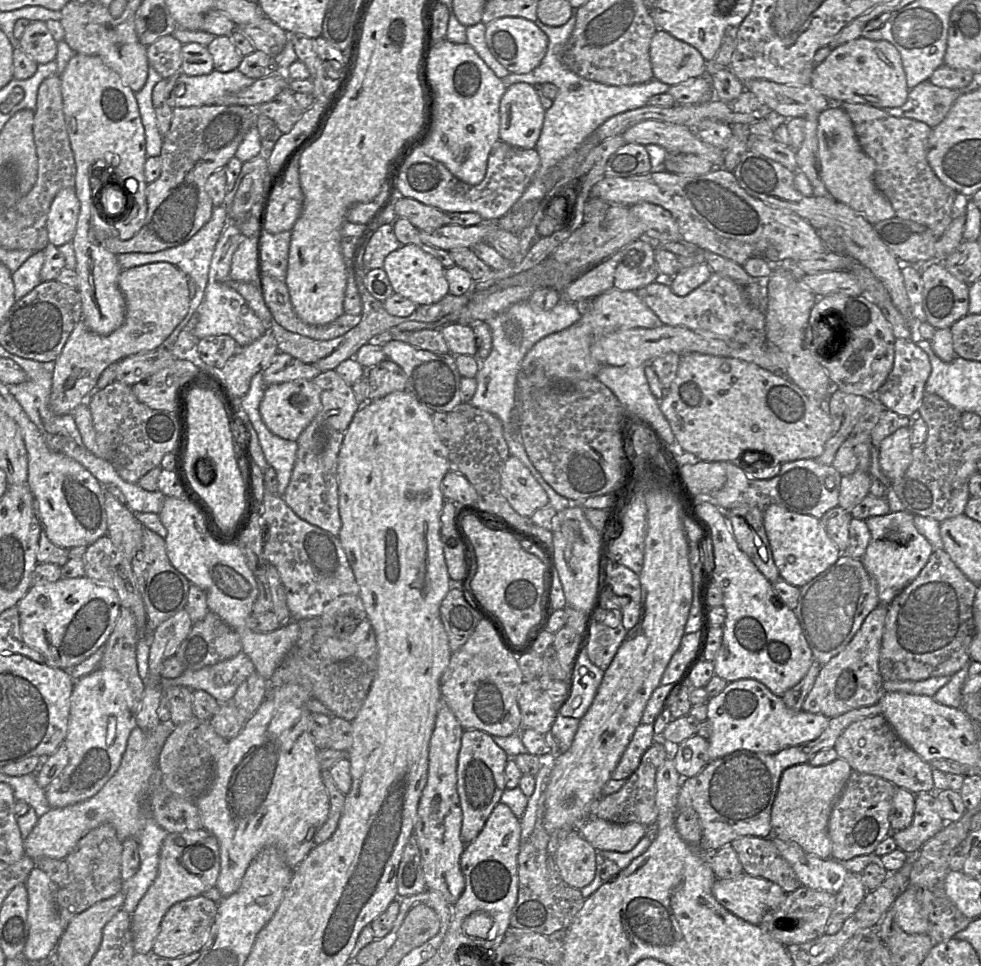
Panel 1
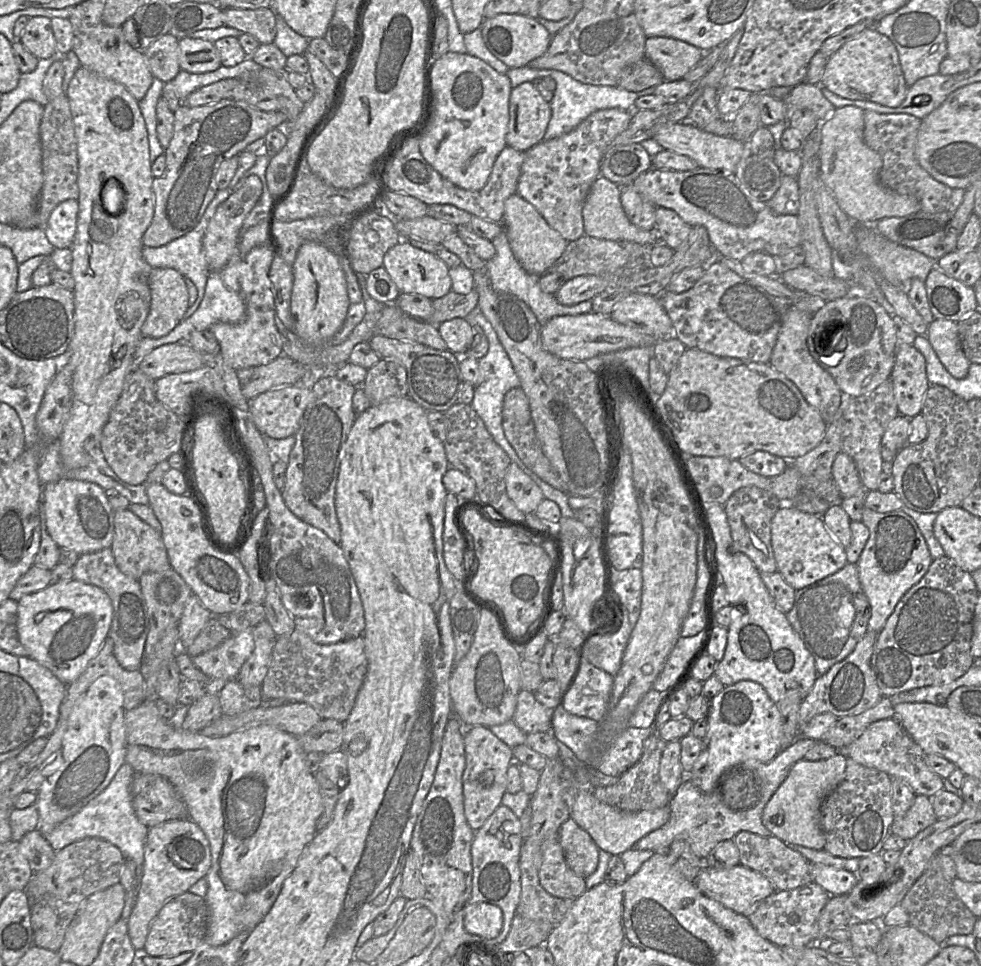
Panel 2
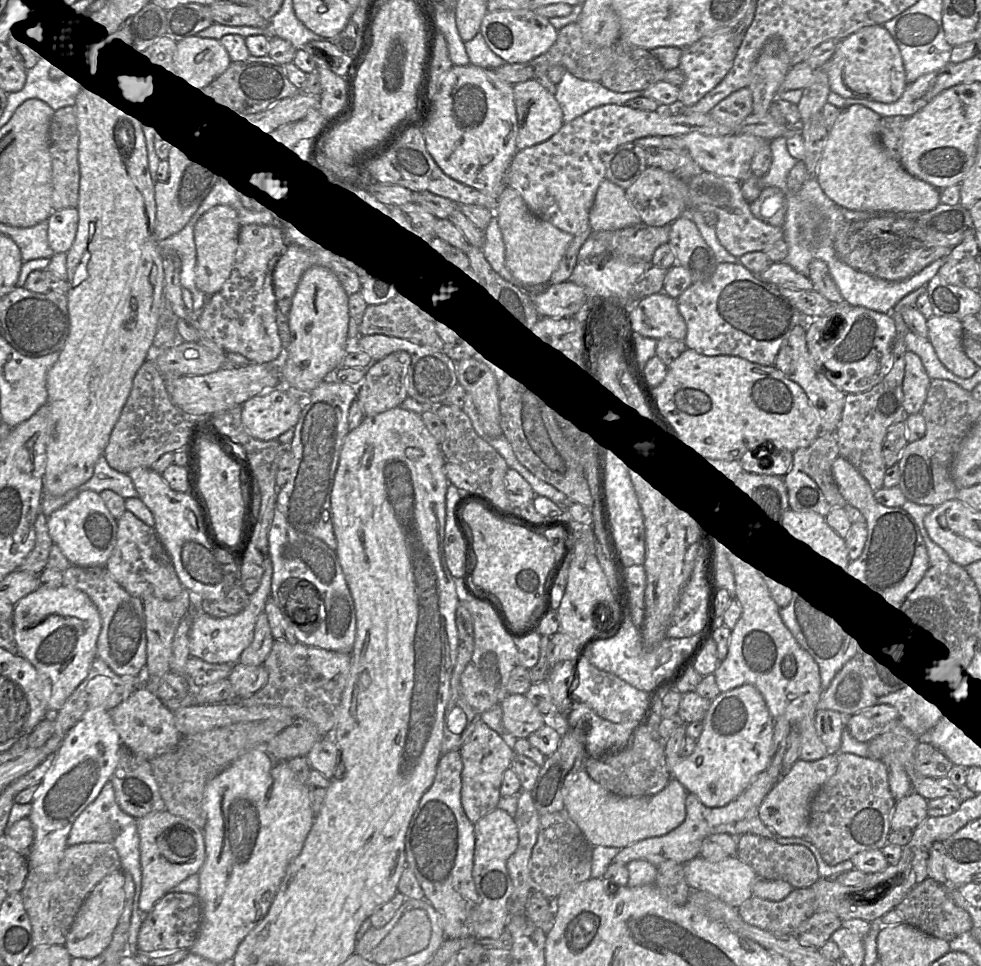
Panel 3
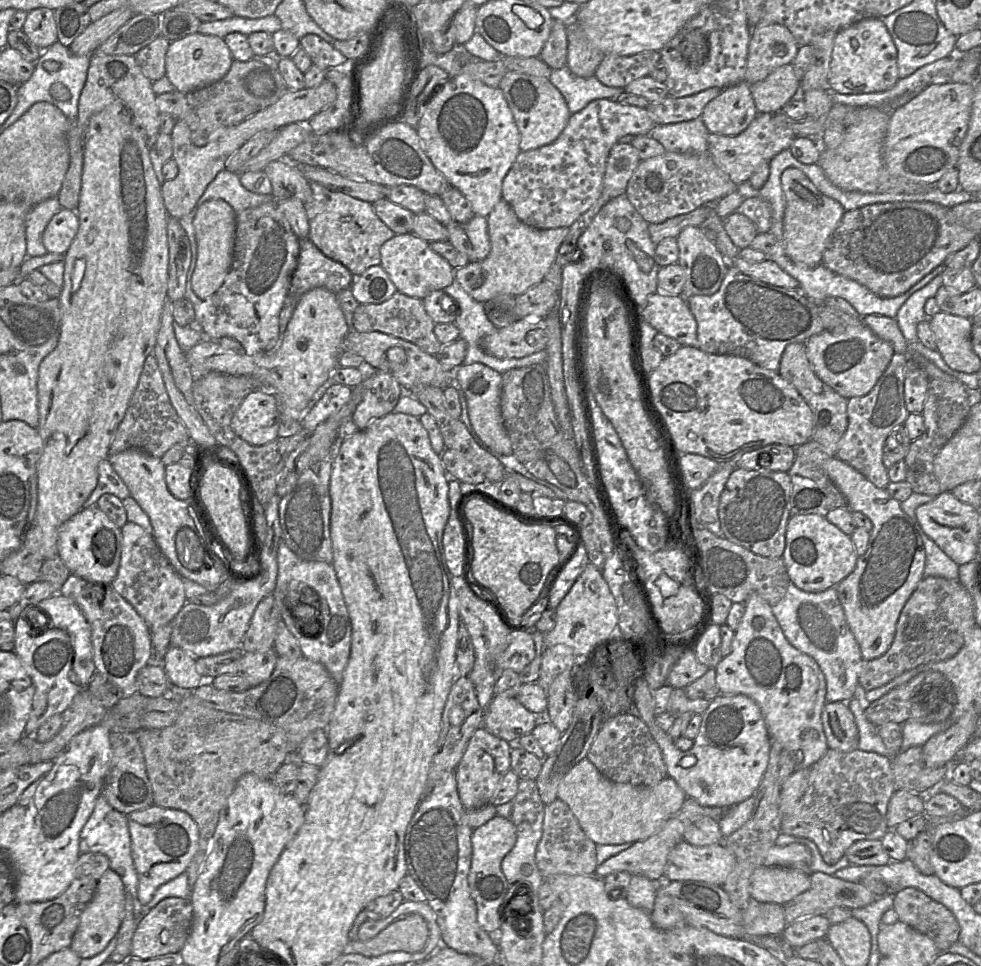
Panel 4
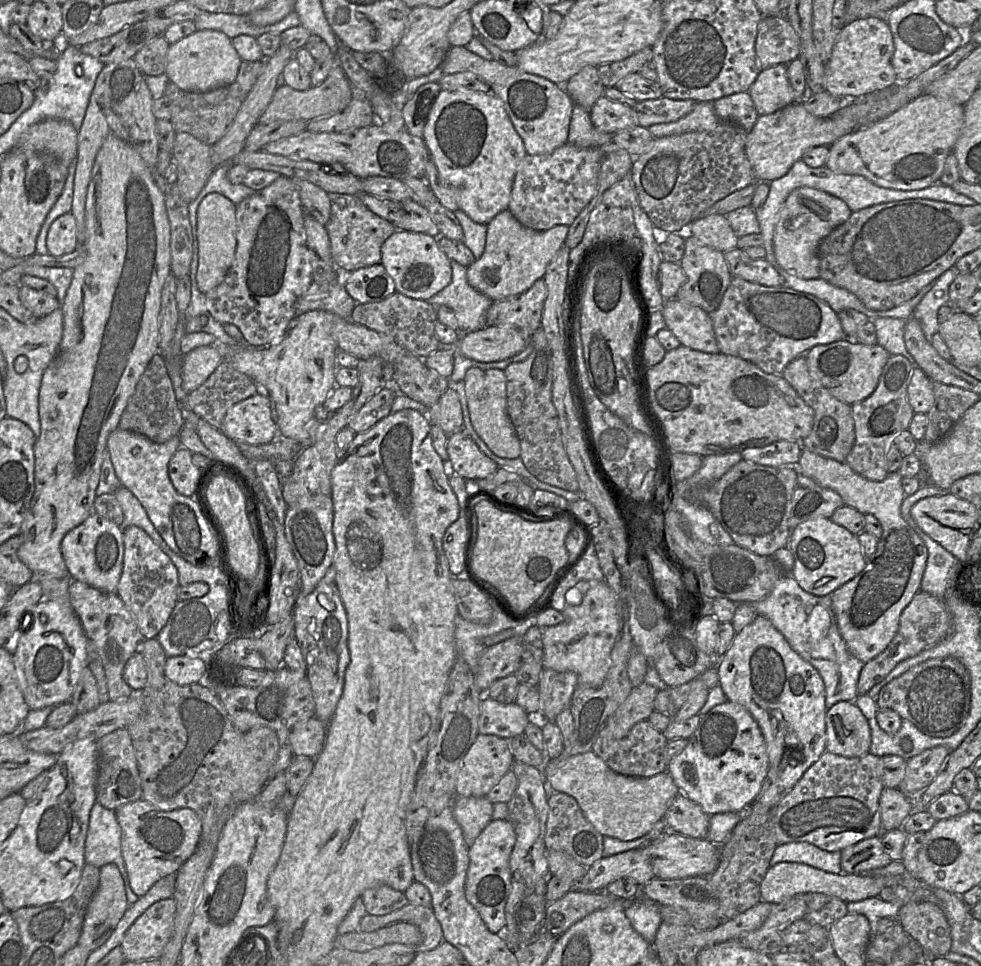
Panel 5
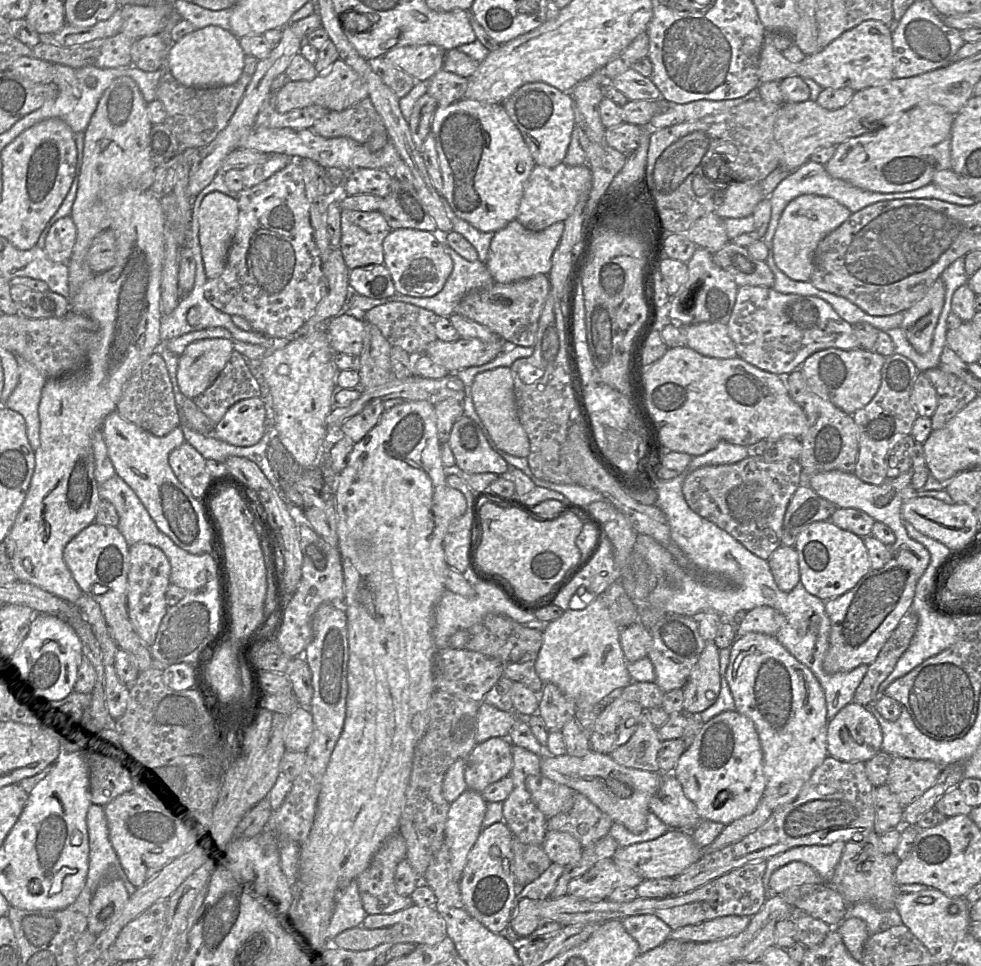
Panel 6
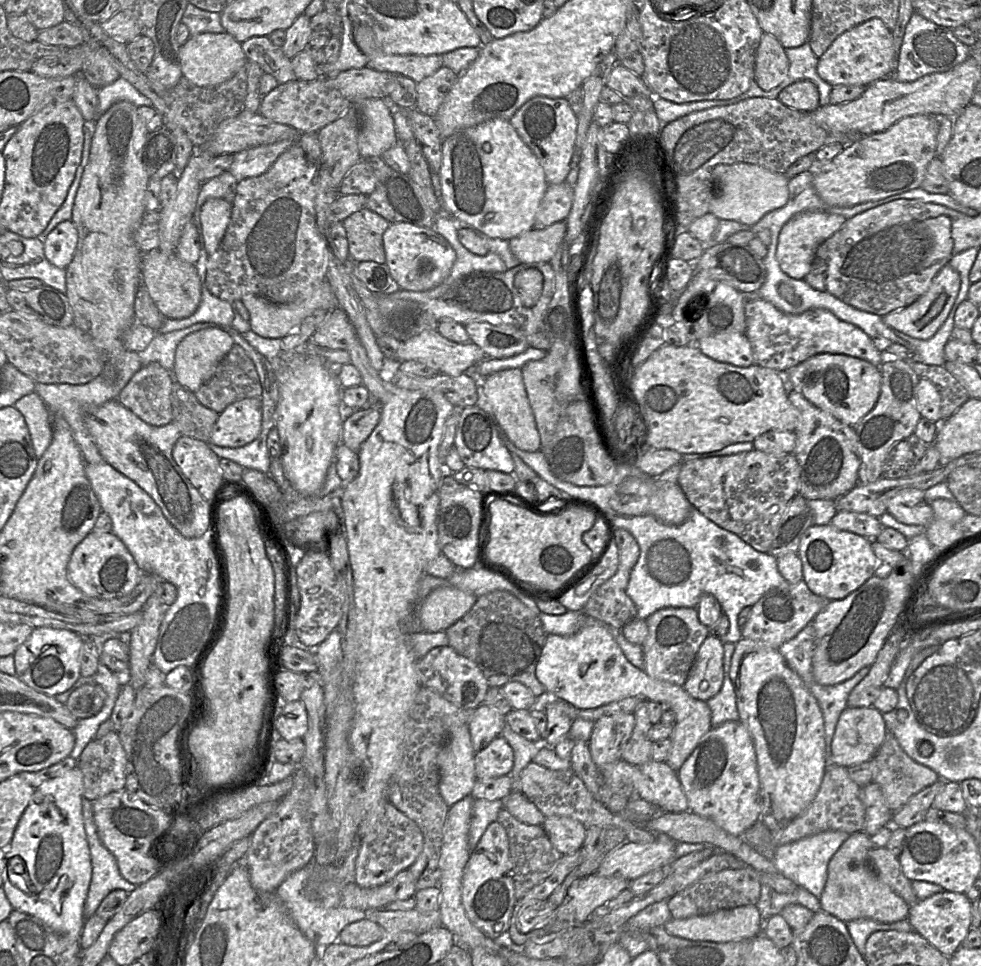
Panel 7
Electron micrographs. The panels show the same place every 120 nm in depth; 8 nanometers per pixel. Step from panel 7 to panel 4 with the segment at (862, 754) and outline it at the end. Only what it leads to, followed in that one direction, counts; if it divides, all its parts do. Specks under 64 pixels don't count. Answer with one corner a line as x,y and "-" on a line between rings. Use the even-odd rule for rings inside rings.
826,702
821,719
828,748
843,752
858,749
859,731
847,703

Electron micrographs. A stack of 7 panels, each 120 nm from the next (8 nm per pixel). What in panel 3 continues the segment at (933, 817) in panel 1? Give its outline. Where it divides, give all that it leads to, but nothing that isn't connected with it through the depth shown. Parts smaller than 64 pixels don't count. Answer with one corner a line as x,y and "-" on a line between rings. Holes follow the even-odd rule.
911,791
903,798
896,801
891,816
891,829
893,831
904,828
915,829
927,817
928,800

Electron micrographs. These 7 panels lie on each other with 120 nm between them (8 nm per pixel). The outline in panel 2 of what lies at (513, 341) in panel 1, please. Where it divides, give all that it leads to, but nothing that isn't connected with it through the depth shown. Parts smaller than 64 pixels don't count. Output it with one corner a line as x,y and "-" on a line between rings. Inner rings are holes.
502,230
491,242
496,253
493,258
486,261
485,268
493,289
513,294
525,302
541,326
556,316
581,315
592,311
592,300
567,306
559,303
555,295
543,292
540,287
540,276
526,272
514,257
505,230
-
475,309
472,311
467,319
471,324
477,324
483,330
485,336
487,337
489,348
487,353
478,359
478,367
480,370
480,384
474,390
474,396
471,402
472,408
476,411
479,417
485,424
486,429
491,434
494,441
506,452
509,456
511,462
517,464
517,466
527,474
541,489
544,498
550,499
554,501
560,508
561,515
563,517
575,517
575,510
573,510
569,503
568,497
569,495
565,492
562,492
548,483
544,482
540,477
538,477
533,471
531,471
518,457
513,447
510,445
507,440
504,430
502,427
502,409
503,409
503,401
505,394
512,388
520,387
520,380
517,376
512,362
502,346
497,333
495,332
491,323
487,320
487,318
483,315
483,313
479,309

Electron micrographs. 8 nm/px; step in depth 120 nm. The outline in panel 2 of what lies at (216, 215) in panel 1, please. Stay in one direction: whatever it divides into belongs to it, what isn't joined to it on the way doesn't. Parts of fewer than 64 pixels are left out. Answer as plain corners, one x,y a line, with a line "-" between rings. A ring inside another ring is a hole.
228,188
224,190
218,190
214,199
210,202
208,207
206,208
201,220
195,226
193,230
191,230
186,235
167,243
161,247
146,247
144,246
142,249
142,256
144,260
152,267
152,268
172,268
177,270
184,277
190,279
195,285
198,296
195,303
188,308
184,315
184,320
190,318
196,310
199,308
202,299
204,297
206,283
209,276
209,268
208,263
206,261
204,247
203,247
203,238
205,236
206,229
210,223
210,220
216,213
216,210
220,204
225,202
230,195
232,195
232,191

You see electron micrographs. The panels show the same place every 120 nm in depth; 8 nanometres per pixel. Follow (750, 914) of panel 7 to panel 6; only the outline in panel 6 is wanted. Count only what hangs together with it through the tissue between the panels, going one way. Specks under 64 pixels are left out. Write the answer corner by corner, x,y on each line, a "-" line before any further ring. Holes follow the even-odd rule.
722,916
672,930
668,939
698,943
722,940
745,930
750,921
749,916

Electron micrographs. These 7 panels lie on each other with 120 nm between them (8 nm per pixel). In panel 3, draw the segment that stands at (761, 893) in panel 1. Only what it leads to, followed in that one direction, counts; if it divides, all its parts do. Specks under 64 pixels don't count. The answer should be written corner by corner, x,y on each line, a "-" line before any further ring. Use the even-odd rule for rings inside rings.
699,855
684,864
684,874
691,889
708,892
736,908
753,896
752,886
759,878
737,855
717,862

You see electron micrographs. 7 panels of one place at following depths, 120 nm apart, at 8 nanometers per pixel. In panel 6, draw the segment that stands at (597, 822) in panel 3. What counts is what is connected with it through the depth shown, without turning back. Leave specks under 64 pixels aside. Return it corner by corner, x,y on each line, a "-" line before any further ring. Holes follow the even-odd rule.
593,750
581,757
567,753
560,756
545,753
541,757
541,774
586,796
613,822
622,824
633,834
639,834
645,830
650,812
650,799
657,792
662,779
661,772
628,768
618,764
609,754

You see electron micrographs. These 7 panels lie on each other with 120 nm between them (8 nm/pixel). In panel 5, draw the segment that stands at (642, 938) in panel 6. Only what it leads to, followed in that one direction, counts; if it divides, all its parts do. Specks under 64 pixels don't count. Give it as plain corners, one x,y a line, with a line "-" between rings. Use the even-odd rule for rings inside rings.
641,896
628,905
625,913
633,929
653,946
659,926
663,922
660,905

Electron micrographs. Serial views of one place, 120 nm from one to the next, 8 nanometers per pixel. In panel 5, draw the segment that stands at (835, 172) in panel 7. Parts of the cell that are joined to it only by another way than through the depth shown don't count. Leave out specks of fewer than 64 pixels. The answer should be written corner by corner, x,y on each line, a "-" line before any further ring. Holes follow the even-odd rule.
923,93
889,116
837,139
829,146
826,166
836,173
862,175
884,188
923,189
939,182
963,123
963,105

